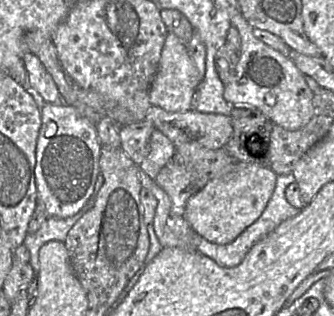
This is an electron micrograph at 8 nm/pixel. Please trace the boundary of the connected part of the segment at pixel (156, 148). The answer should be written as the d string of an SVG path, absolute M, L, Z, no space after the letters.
M154 130L150 137L149 153L139 165L141 171L156 180L160 170L173 159L176 146L159 130Z

